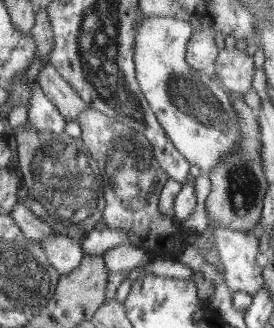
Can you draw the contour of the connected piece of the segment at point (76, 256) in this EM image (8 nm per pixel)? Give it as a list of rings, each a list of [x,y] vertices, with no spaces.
[[[60,233],[46,236],[41,246],[45,257],[61,276],[67,276],[75,267],[78,267],[85,255],[78,241]]]

